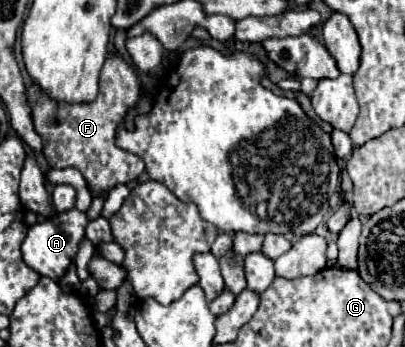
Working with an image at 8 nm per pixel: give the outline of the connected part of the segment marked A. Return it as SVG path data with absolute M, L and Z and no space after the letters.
M69 209L63 213L55 213L55 221L41 221L33 227L29 227L29 233L21 245L23 251L23 261L35 269L39 275L51 277L55 281L63 279L67 273L67 265L71 265L75 261L77 249L81 245L81 241L85 239L85 227L89 225L89 217L87 213L79 211L79 209Z

